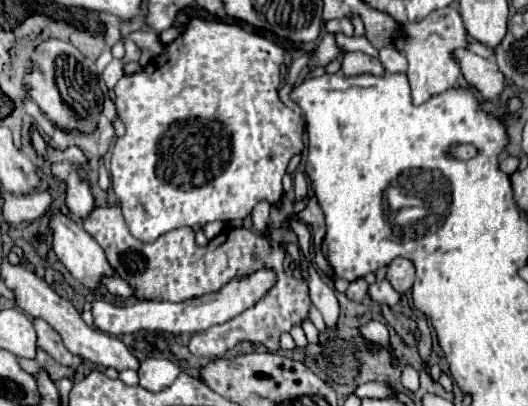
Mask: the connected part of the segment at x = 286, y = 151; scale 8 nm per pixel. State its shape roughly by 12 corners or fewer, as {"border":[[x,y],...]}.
{"border":[[191,19],[115,85],[139,241],[277,203],[283,49]]}

